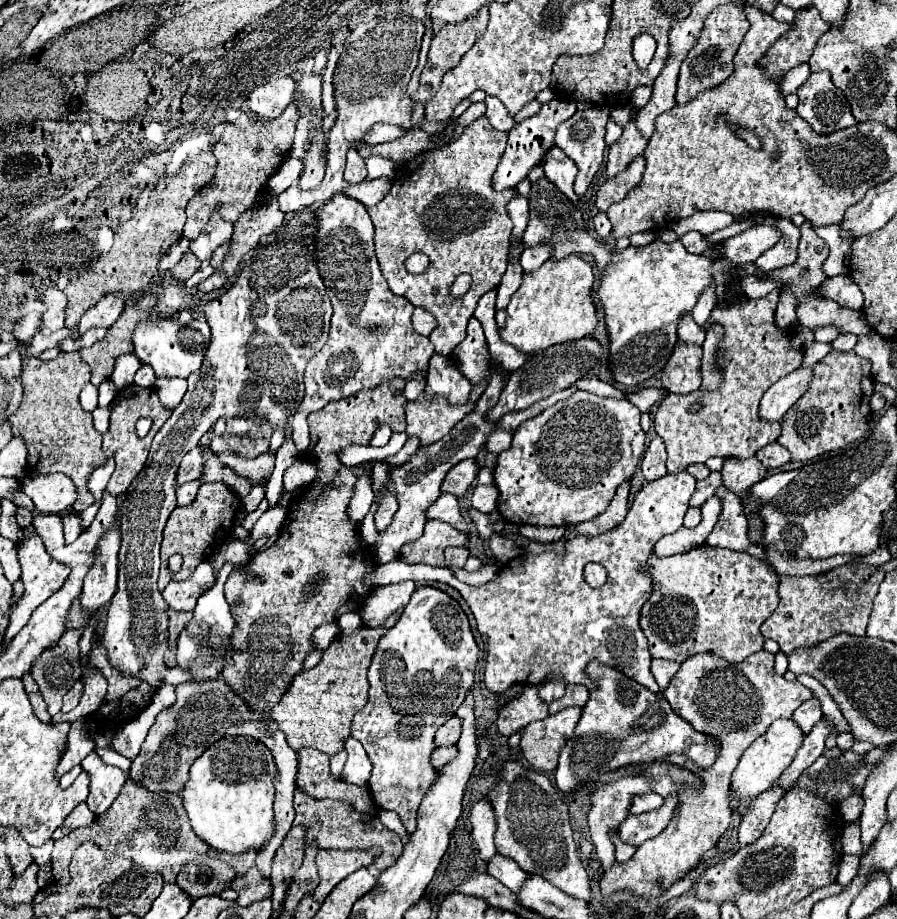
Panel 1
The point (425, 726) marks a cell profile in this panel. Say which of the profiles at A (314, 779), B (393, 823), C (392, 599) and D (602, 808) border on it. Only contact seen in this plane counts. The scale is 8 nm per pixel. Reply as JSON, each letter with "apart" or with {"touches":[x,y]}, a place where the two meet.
{"A":{"touches":[371,797]},"B":{"touches":[399,818]},"C":{"touches":[410,598]},"D":"apart"}

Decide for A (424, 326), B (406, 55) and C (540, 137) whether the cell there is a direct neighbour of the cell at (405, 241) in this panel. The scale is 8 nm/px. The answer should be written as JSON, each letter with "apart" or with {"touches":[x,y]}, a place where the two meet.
{"A":{"touches":[432,315]},"B":{"touches":[383,197]},"C":{"touches":[496,168]}}

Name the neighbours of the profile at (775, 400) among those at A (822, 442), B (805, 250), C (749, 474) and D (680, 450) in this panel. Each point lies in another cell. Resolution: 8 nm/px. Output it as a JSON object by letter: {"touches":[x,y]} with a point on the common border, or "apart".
{"A":{"touches":[800,396]},"B":"apart","C":"apart","D":{"touches":[765,392]}}

